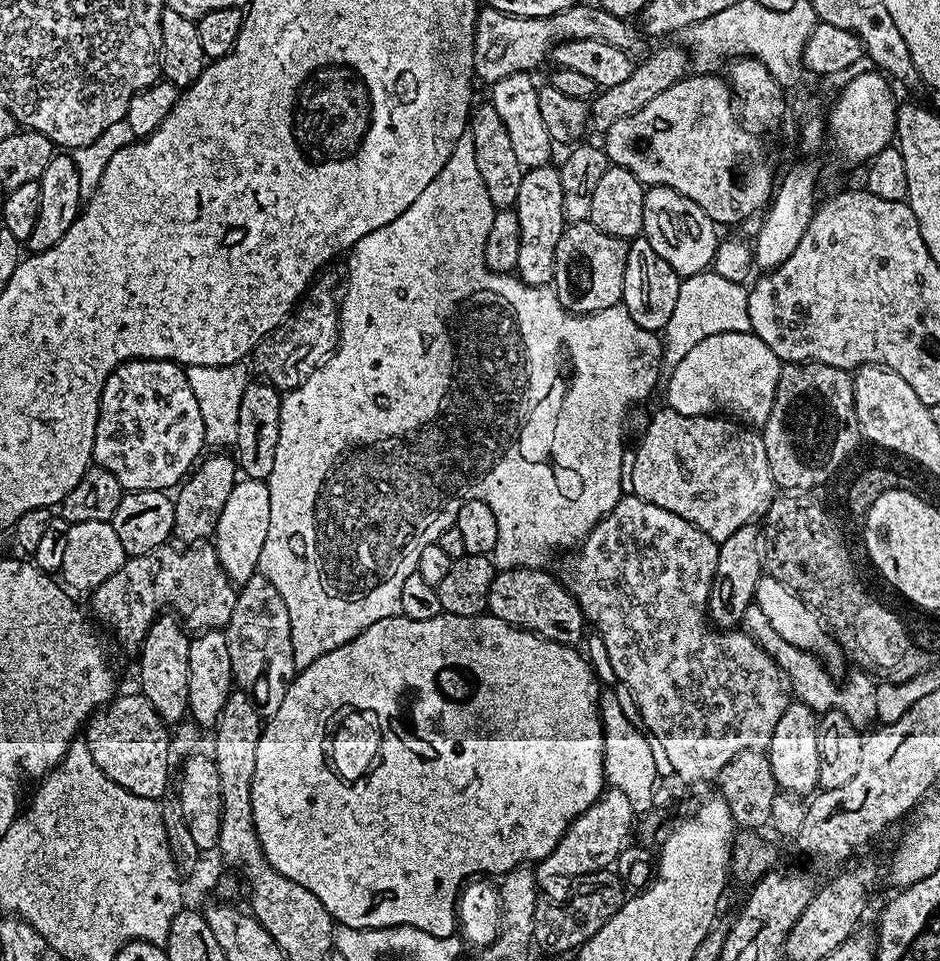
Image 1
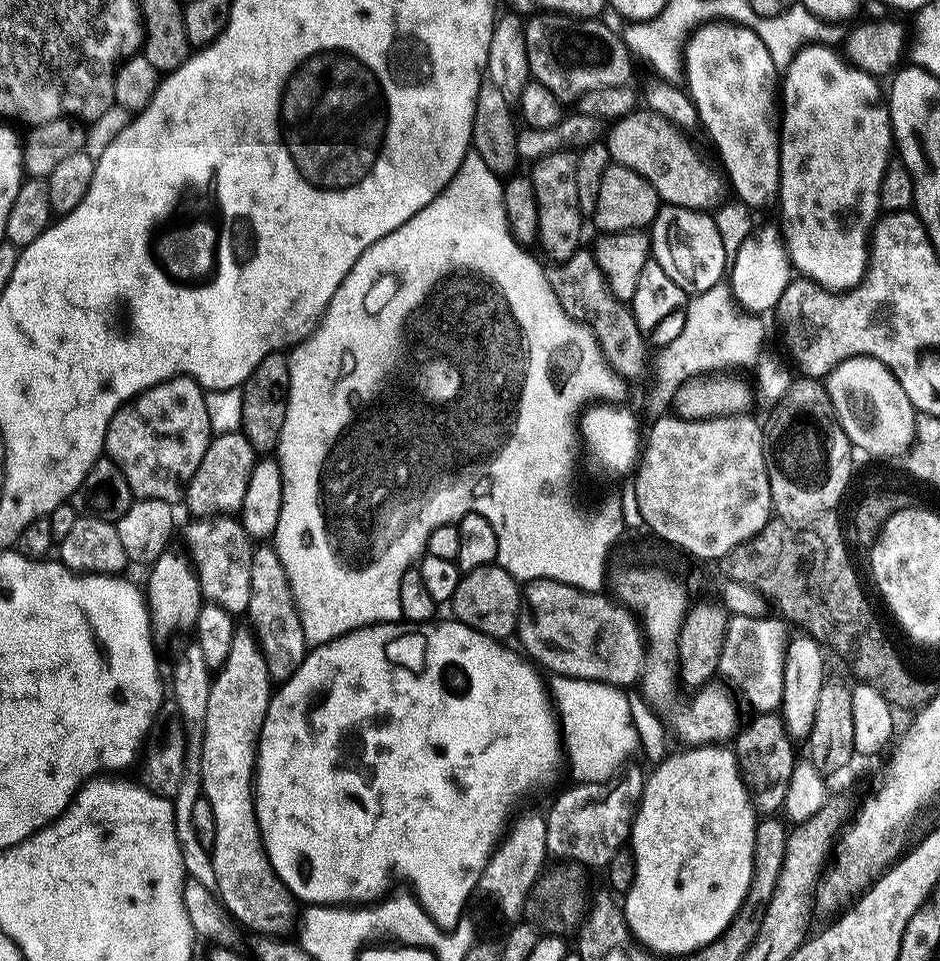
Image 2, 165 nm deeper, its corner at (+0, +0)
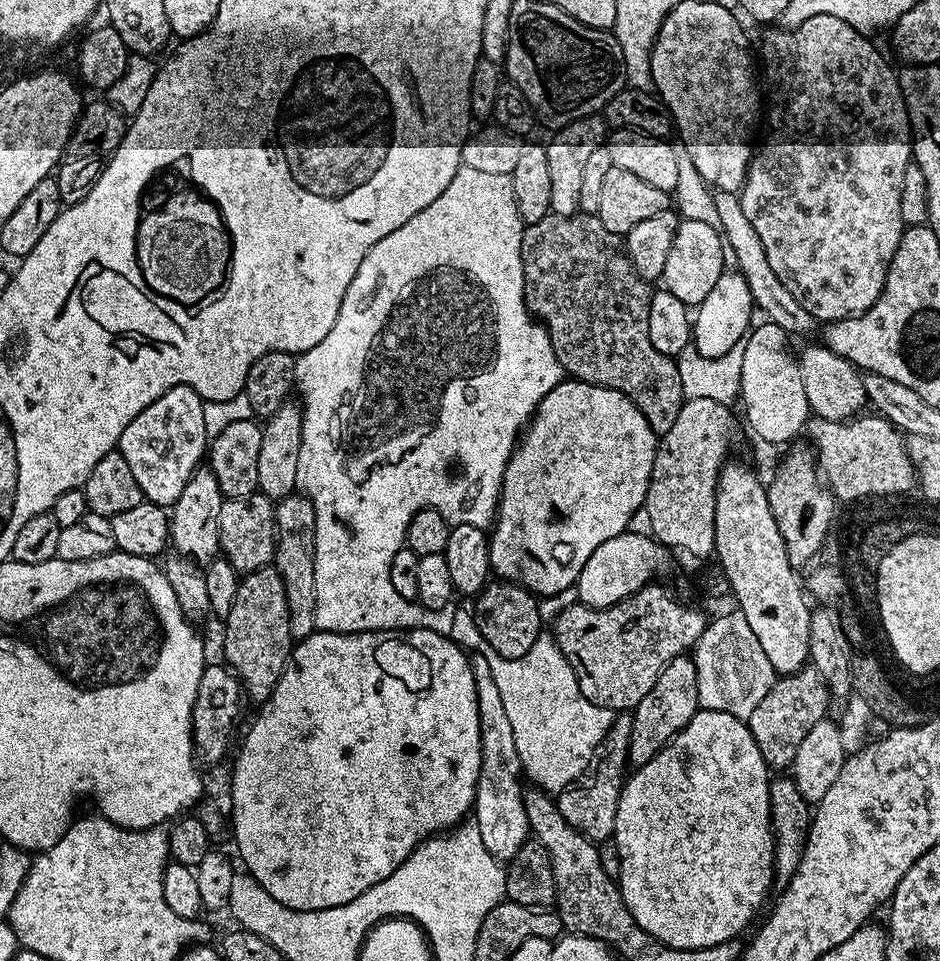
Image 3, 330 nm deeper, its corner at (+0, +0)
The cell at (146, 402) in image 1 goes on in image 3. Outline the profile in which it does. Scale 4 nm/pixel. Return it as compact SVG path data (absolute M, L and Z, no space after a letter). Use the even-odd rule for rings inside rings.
M179 384L173 388L168 388L166 394L162 394L146 410L122 430L118 451L122 458L130 465L130 471L134 473L134 479L138 481L138 486L142 490L145 501L149 504L156 504L158 507L168 510L171 509L174 502L178 502L186 482L196 473L197 468L201 467L206 453L210 447L210 438L206 434L206 422L202 419L202 410L204 401L194 389L185 384Z

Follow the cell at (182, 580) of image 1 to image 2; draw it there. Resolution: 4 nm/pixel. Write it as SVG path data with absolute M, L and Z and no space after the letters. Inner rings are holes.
M235 515L196 518L188 528L190 558L200 579L200 595L205 601L222 606L233 614L247 613L250 606L250 562L253 537Z

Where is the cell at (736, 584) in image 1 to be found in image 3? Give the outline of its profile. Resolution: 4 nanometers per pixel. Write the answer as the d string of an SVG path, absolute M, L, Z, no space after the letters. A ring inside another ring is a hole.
M685 654L674 658L674 662L670 662L666 670L662 670L662 674L658 674L658 682L654 682L650 694L646 694L646 698L642 698L642 702L638 702L638 706L631 713L629 765L633 769L646 766L646 762L658 755L698 711L701 711L698 698L698 670L695 659Z

